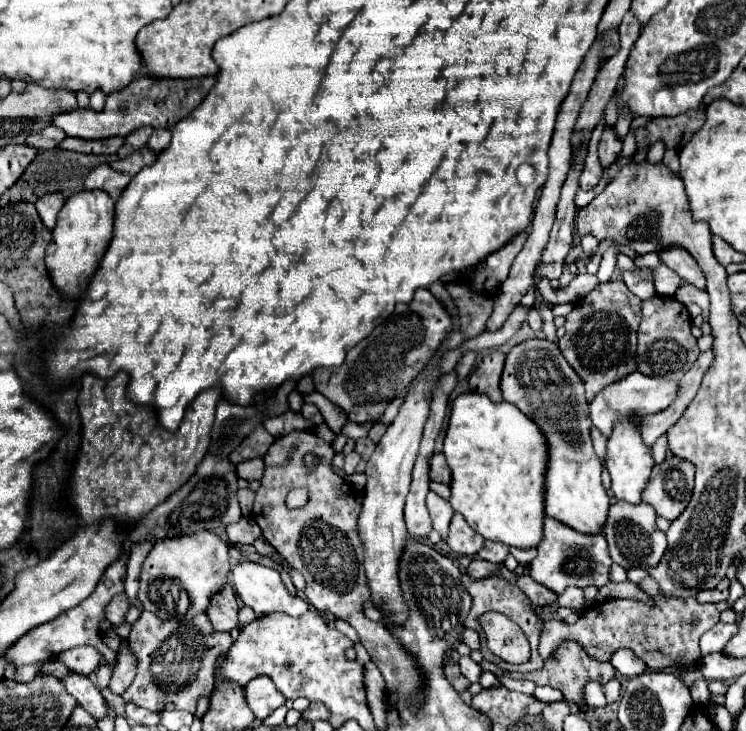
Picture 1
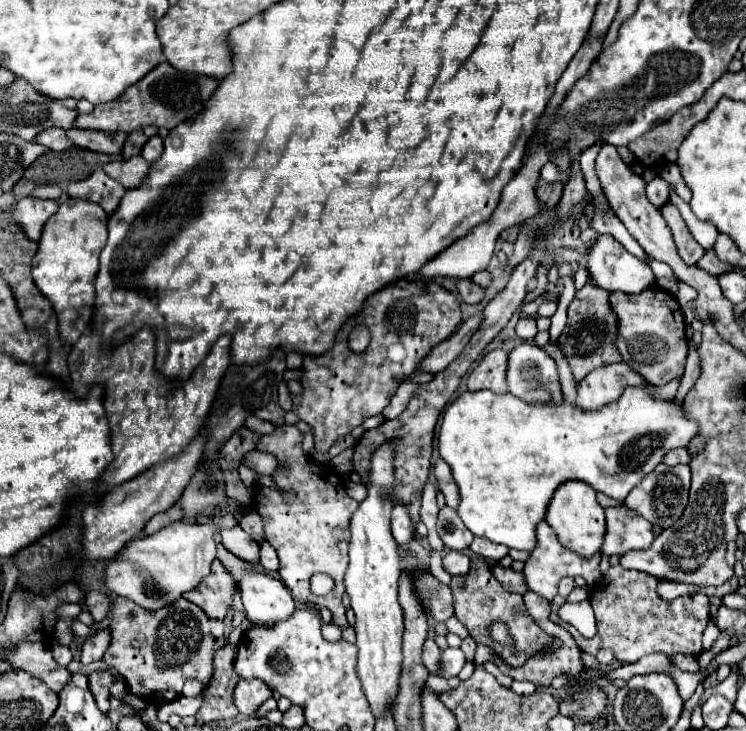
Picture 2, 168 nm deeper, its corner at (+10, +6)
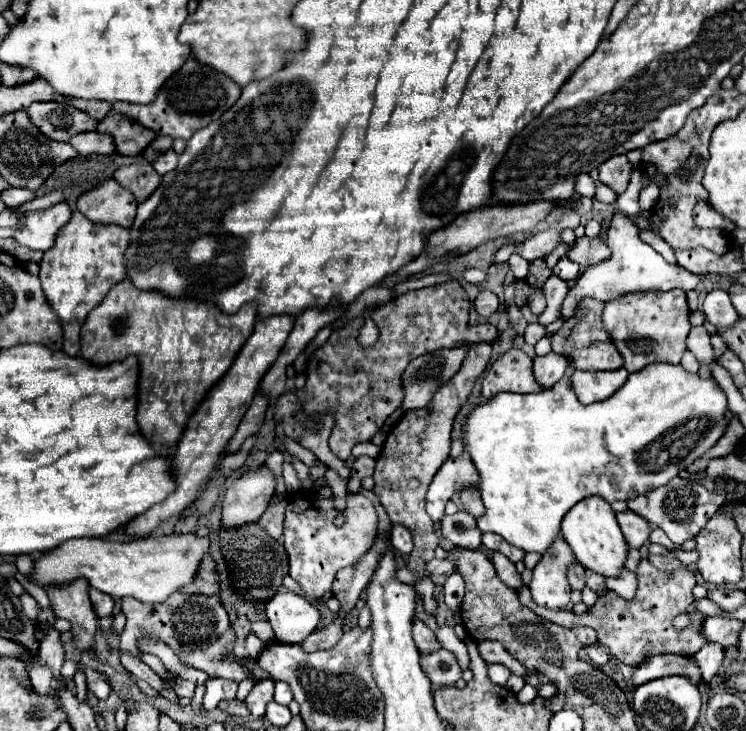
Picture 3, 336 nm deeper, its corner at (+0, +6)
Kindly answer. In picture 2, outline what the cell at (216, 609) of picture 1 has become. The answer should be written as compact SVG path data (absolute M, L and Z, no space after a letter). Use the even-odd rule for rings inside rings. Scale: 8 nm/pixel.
M214 560L210 576L204 582L200 582L194 590L186 592L184 598L200 606L208 614L208 618L222 620L232 604L234 590L236 590L236 582L232 574L226 572L220 560Z

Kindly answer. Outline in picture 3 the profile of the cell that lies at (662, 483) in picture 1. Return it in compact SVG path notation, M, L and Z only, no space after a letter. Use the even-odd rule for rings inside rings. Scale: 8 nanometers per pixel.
M676 476L666 486L660 486L634 500L628 500L628 508L642 516L644 520L648 520L650 524L660 526L676 546L682 546L686 540L696 538L696 534L706 526L708 518L716 514L724 500L726 492L708 492L696 480L682 480L680 476Z

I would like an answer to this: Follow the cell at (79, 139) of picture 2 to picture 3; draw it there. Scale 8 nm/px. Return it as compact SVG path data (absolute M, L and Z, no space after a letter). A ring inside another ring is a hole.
M110 114L98 124L98 132L112 134L116 148L120 154L126 156L138 156L144 152L144 148L156 138L154 130L148 130L146 126L138 126L128 116L122 114Z

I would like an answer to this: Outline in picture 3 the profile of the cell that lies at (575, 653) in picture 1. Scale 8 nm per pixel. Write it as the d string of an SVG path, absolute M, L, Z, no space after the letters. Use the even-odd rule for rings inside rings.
M488 640L486 642L480 642L478 644L478 650L480 650L480 656L484 658L486 664L504 664L510 672L514 672L518 676L526 676L526 668L518 660L514 660L504 650L504 646L500 642L488 642Z

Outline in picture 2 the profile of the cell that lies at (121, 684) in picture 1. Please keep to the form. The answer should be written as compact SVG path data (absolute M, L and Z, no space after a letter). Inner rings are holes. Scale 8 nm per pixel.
M98 670L98 672L92 672L88 676L88 682L90 682L90 692L94 694L94 700L98 704L98 708L108 714L110 712L110 688L114 684L114 676L110 670Z

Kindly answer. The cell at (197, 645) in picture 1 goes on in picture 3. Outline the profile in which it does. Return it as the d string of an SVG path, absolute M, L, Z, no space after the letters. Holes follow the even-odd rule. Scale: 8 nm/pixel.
M172 594L164 604L142 604L134 598L122 600L122 612L126 614L126 632L120 634L120 652L130 652L138 656L140 650L136 648L136 640L142 636L162 638L182 660L198 670L204 670L212 678L230 678L230 680L244 680L248 672L238 662L220 662L226 654L232 654L234 648L234 630L230 626L228 614L218 596L204 596L204 594Z

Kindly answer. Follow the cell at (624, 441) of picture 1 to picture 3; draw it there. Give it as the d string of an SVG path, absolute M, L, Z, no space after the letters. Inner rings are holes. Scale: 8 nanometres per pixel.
M654 362L652 366L630 374L626 384L616 390L612 398L584 406L570 388L570 370L572 368L568 368L564 378L552 388L536 394L498 394L496 398L474 406L462 424L462 440L480 472L480 494L486 506L486 514L477 519L477 526L482 533L500 534L506 542L524 552L544 554L544 550L548 550L548 546L552 546L560 536L560 522L576 502L590 496L602 496L606 502L630 500L654 490L656 486L664 486L678 476L680 470L686 470L694 460L702 458L726 432L724 414L728 410L728 400L712 376L700 378L698 374L686 372L680 364ZM692 418L710 418L710 432L698 440L686 458L666 464L660 472L646 472L640 464L644 450L660 440L668 430L674 430Z

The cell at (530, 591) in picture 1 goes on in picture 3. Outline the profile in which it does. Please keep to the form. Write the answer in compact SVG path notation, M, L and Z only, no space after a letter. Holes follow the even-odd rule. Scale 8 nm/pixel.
M494 552L494 556L492 556L492 564L494 564L494 570L496 570L498 578L500 578L506 586L510 586L510 588L514 588L514 590L518 590L518 588L522 586L520 574L516 572L514 564L512 564L504 554Z

